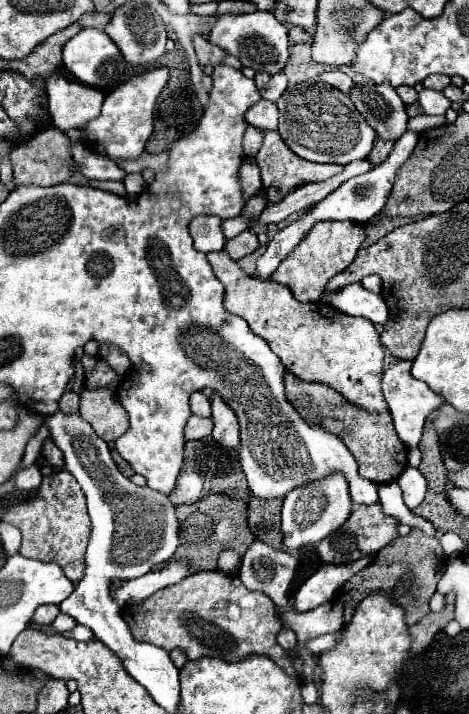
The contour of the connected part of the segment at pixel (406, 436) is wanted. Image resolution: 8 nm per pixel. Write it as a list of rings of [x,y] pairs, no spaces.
[[[398,361],[390,369],[386,369],[382,375],[382,391],[384,391],[384,399],[388,401],[388,409],[392,413],[398,437],[408,447],[418,447],[428,415],[444,403],[444,397],[434,393],[424,381],[414,379],[410,373],[410,367],[412,367],[412,361]]]

